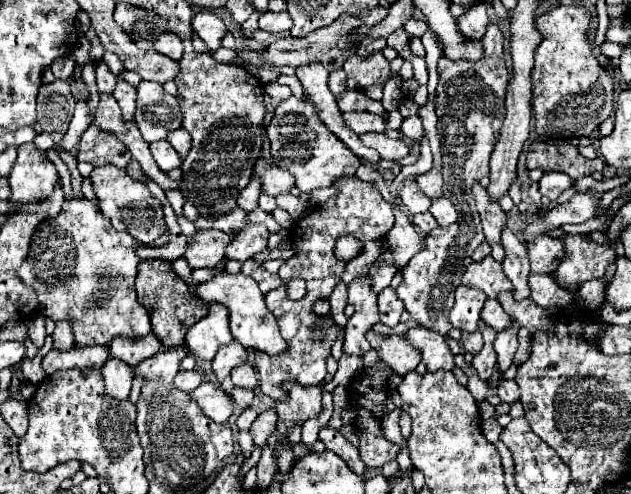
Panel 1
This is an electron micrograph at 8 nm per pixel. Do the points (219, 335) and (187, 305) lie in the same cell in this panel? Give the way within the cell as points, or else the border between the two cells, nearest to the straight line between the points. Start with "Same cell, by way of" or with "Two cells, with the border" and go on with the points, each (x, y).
Two cells, with the border (185, 347), (185, 337), (187, 331), (197, 321), (199, 321), (199, 319), (202, 319), (203, 317), (205, 317), (205, 315), (207, 315), (208, 304)

